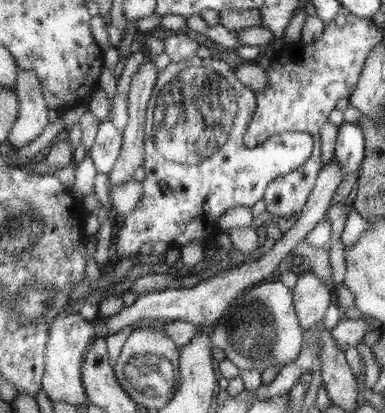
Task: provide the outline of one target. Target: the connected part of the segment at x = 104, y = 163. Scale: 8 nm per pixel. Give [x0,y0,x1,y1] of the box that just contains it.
[87,119,122,173]

